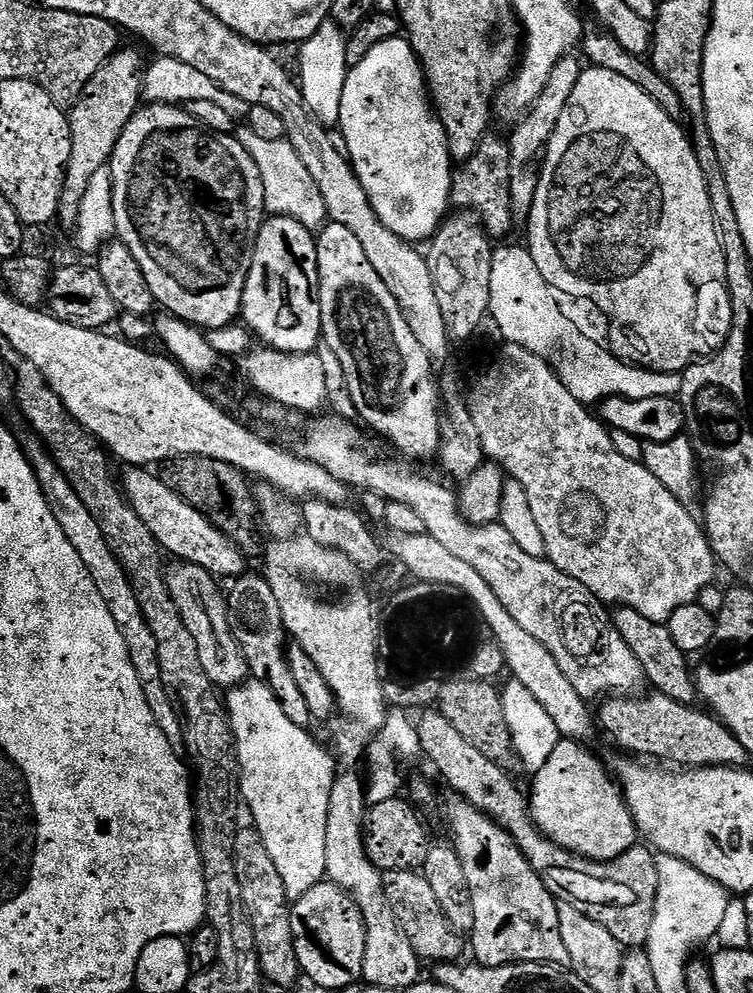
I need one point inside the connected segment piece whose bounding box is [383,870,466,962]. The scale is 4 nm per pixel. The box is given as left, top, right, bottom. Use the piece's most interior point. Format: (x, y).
(432, 935)

